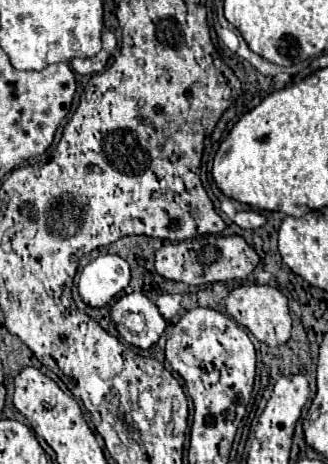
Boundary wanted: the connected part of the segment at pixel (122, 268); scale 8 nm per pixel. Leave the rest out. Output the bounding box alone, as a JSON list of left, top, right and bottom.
[79,255,129,307]

